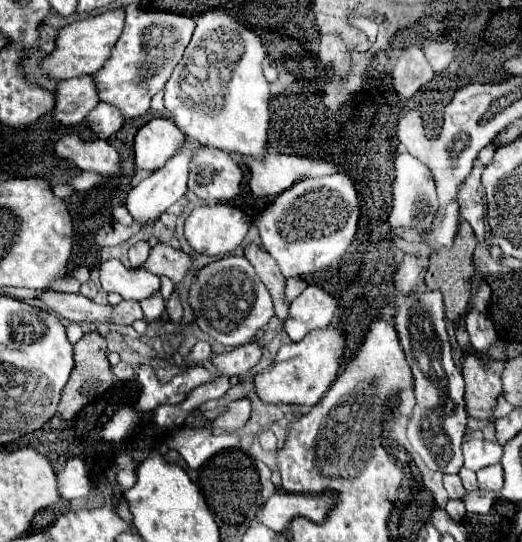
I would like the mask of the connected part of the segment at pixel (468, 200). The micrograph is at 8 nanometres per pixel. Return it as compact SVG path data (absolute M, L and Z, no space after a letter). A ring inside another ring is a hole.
M476 161L472 175L462 183L462 189L458 191L458 203L460 203L460 213L462 219L466 219L474 233L478 243L484 243L486 229L484 229L484 209L482 209L482 195L480 195L480 173L482 173L482 163Z

